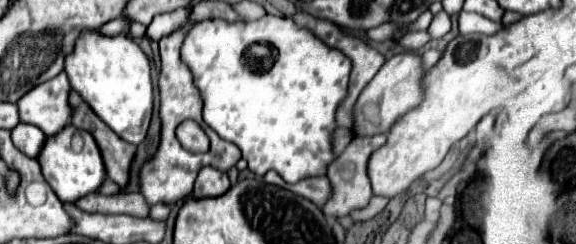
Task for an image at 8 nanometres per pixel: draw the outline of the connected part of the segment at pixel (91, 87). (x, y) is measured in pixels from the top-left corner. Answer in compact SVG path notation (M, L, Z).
M83 31L73 51L65 57L65 75L71 89L75 89L97 117L123 141L139 145L145 139L153 109L151 67L147 55L129 35L107 37L99 31Z

